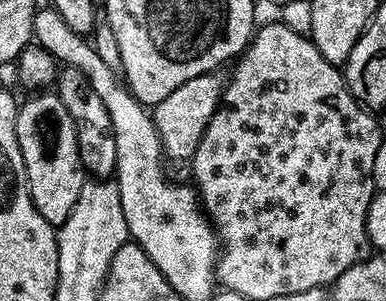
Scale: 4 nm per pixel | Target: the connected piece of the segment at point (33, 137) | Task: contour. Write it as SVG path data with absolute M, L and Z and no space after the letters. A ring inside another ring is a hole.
M44 90L39 94L32 94L28 101L19 105L16 113L16 137L18 146L22 150L22 158L26 166L28 175L28 189L32 195L34 206L46 222L53 226L59 226L66 222L74 202L78 202L78 194L82 194L82 186L86 179L83 164L80 162L78 154L78 138L76 137L76 127L70 118L70 110L62 106L59 95L52 90Z

